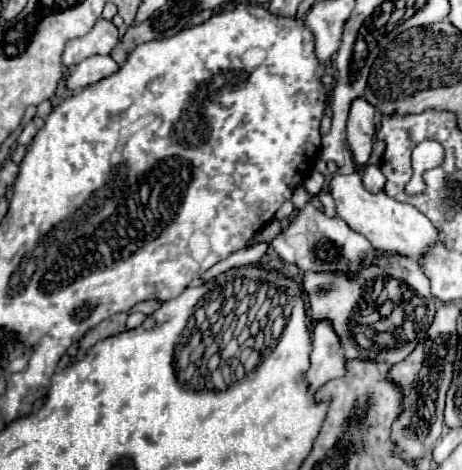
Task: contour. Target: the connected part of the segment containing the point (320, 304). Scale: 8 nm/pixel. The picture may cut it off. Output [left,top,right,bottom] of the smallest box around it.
[302,272,417,365]

